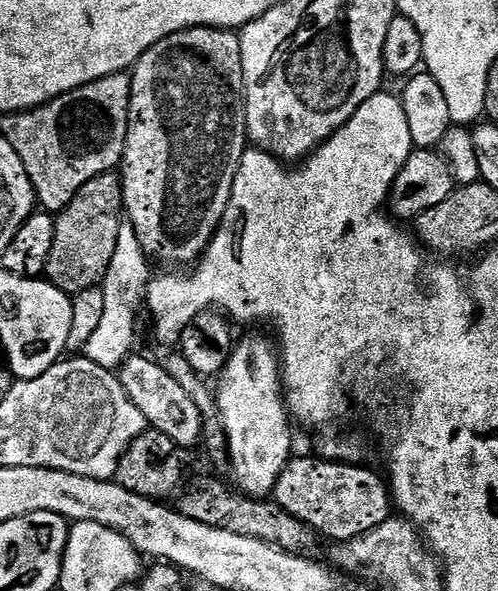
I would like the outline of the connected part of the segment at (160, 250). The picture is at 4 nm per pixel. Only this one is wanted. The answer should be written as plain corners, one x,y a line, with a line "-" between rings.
185,29
176,35
166,37
139,59
132,69
132,95
130,96
130,122
128,123
128,139
126,150
122,156
120,176
122,178
122,204
128,223
133,226
140,239
140,247
147,258
163,261
166,267
186,267
197,262
209,248
222,220
226,214
228,203
232,199
232,187
242,162
242,156
248,148
246,131
246,84
244,83
244,63
240,51
240,36
228,29

